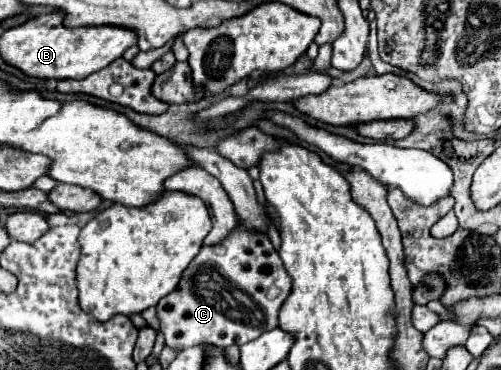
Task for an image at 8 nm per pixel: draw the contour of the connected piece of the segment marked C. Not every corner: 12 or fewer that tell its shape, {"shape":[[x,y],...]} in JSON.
{"shape":[[243,226],[157,306],[169,348],[277,328],[291,276]]}

